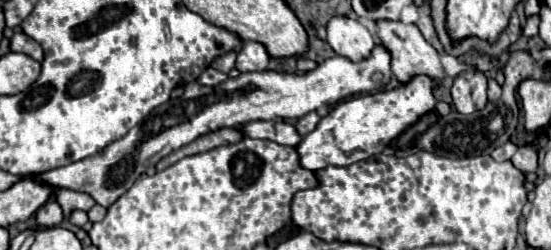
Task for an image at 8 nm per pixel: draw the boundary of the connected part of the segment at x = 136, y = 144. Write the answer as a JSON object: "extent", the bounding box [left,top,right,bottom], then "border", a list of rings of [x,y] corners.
{"extent":[35,46,389,208],"border":[[[375,46],[373,54],[357,64],[349,62],[347,58],[333,56],[319,64],[315,70],[303,74],[281,74],[275,70],[245,72],[237,78],[227,78],[225,82],[217,84],[217,88],[191,82],[185,86],[181,98],[161,104],[149,114],[149,118],[145,118],[145,122],[137,124],[117,142],[111,142],[101,154],[95,154],[93,158],[83,158],[57,170],[37,174],[35,178],[41,182],[49,182],[55,188],[87,192],[97,204],[109,208],[133,186],[133,182],[149,166],[157,164],[163,156],[179,150],[181,146],[191,144],[199,136],[221,128],[237,128],[255,120],[275,120],[275,116],[281,120],[299,120],[321,106],[331,108],[349,96],[381,90],[389,84],[389,80],[389,52],[383,46]]]}

